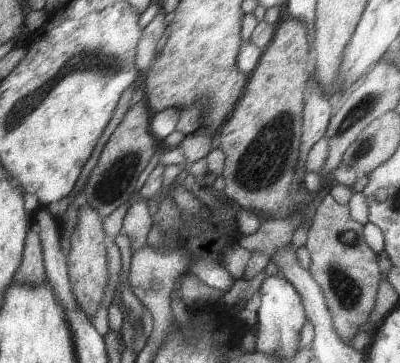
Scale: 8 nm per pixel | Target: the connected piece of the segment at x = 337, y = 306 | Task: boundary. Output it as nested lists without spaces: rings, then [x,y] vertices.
[[[330,193],[324,196],[313,214],[305,244],[312,260],[307,269],[322,288],[334,330],[346,343],[368,320],[380,282],[376,254],[364,240],[364,225],[352,220],[348,207]]]

